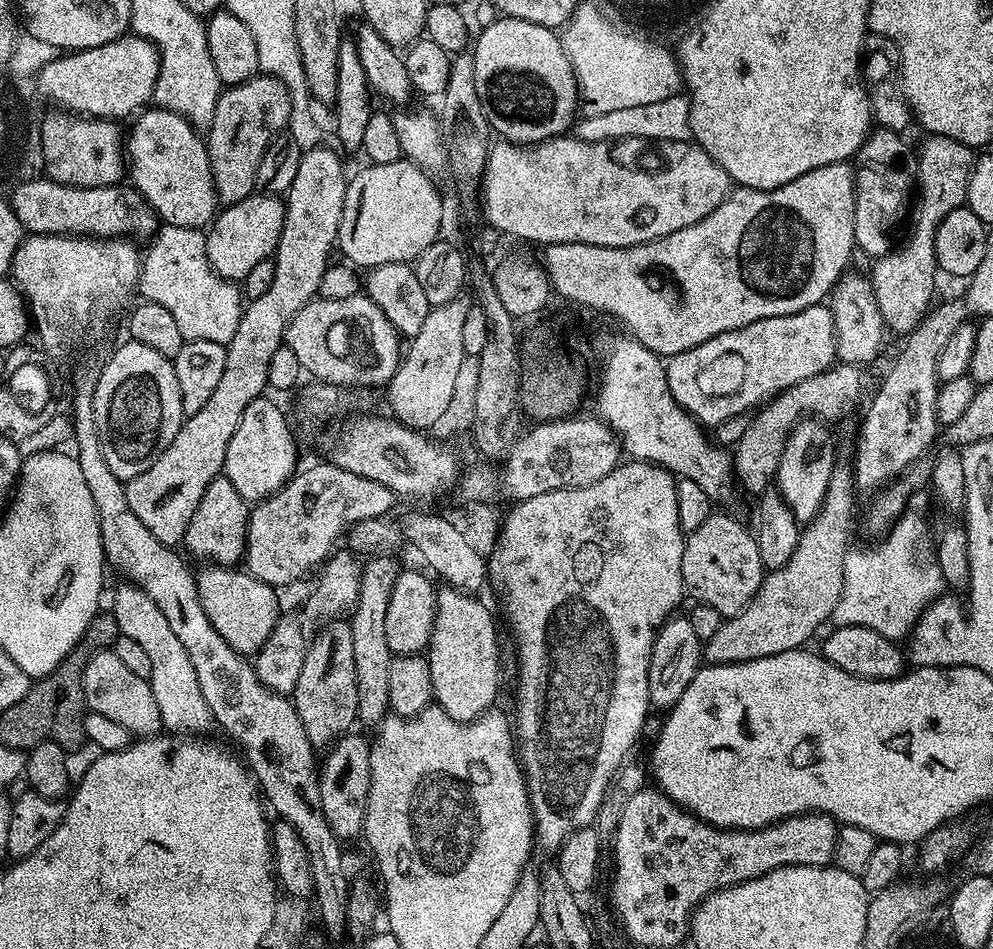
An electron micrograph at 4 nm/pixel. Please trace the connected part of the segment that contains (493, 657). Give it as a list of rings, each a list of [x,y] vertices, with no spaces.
[[[444,586],[436,594],[436,618],[432,627],[426,659],[430,666],[430,682],[435,703],[450,718],[463,724],[484,715],[496,700],[496,687],[500,684],[500,640],[496,637],[496,624],[488,608],[475,595],[461,592],[458,588]]]

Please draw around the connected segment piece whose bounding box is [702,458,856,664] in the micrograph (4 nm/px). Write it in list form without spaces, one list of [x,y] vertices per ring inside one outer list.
[[[837,459],[830,474],[829,488],[826,490],[821,508],[806,527],[801,531],[798,546],[794,546],[794,554],[790,554],[790,562],[781,568],[773,568],[765,575],[758,586],[758,594],[736,616],[729,616],[714,630],[714,634],[703,645],[702,656],[708,664],[737,664],[750,662],[754,658],[770,658],[770,654],[786,654],[795,648],[804,648],[807,640],[825,623],[831,621],[834,606],[838,606],[838,598],[842,598],[842,582],[844,581],[844,563],[850,551],[848,539],[852,536],[852,510],[856,500],[854,493],[855,477],[852,465],[846,459]]]

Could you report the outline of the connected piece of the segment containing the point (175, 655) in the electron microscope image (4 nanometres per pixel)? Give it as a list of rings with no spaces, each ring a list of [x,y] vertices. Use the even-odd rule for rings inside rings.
[[[120,582],[112,596],[112,615],[118,622],[120,635],[134,638],[150,658],[148,683],[154,690],[154,702],[158,702],[158,714],[162,714],[162,725],[172,734],[204,734],[214,721],[206,698],[202,698],[202,686],[198,686],[198,674],[186,654],[186,646],[174,635],[174,629],[166,623],[162,610],[141,588],[131,582]]]

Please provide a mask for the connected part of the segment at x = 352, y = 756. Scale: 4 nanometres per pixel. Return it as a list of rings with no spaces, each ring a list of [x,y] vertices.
[[[345,734],[323,753],[318,764],[320,793],[322,794],[322,814],[330,822],[330,830],[342,842],[348,842],[364,831],[366,802],[370,794],[370,754],[372,745],[360,736]]]

